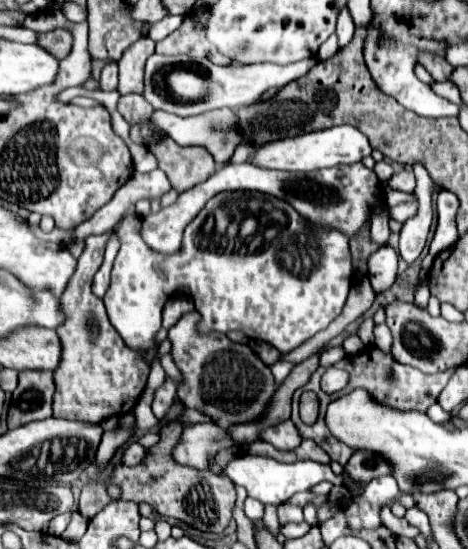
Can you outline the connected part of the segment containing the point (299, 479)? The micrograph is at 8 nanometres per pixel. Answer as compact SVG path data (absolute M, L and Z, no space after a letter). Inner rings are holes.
M244 454L244 456L238 456L238 458L232 458L226 468L224 468L224 474L234 482L234 484L240 484L248 490L248 496L250 498L258 498L264 506L266 504L282 504L286 502L288 498L292 498L296 492L302 492L302 490L310 490L312 486L316 486L318 482L322 480L328 480L332 482L334 486L342 486L344 484L344 478L342 476L336 476L328 464L318 464L318 462L312 462L312 460L298 460L294 464L286 464L286 462L278 462L274 458L266 458L266 456L250 456L250 454Z

